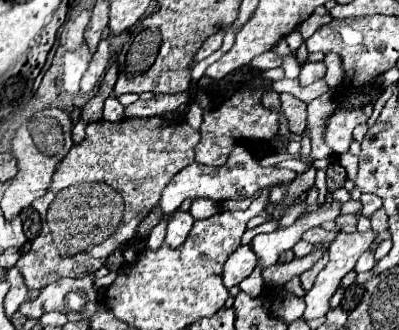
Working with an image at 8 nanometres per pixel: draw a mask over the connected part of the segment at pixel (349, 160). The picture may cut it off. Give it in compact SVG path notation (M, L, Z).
M354 140L350 150L346 154L340 156L340 164L346 168L348 172L348 180L356 180L356 174L358 174L358 156L360 156L360 144Z

